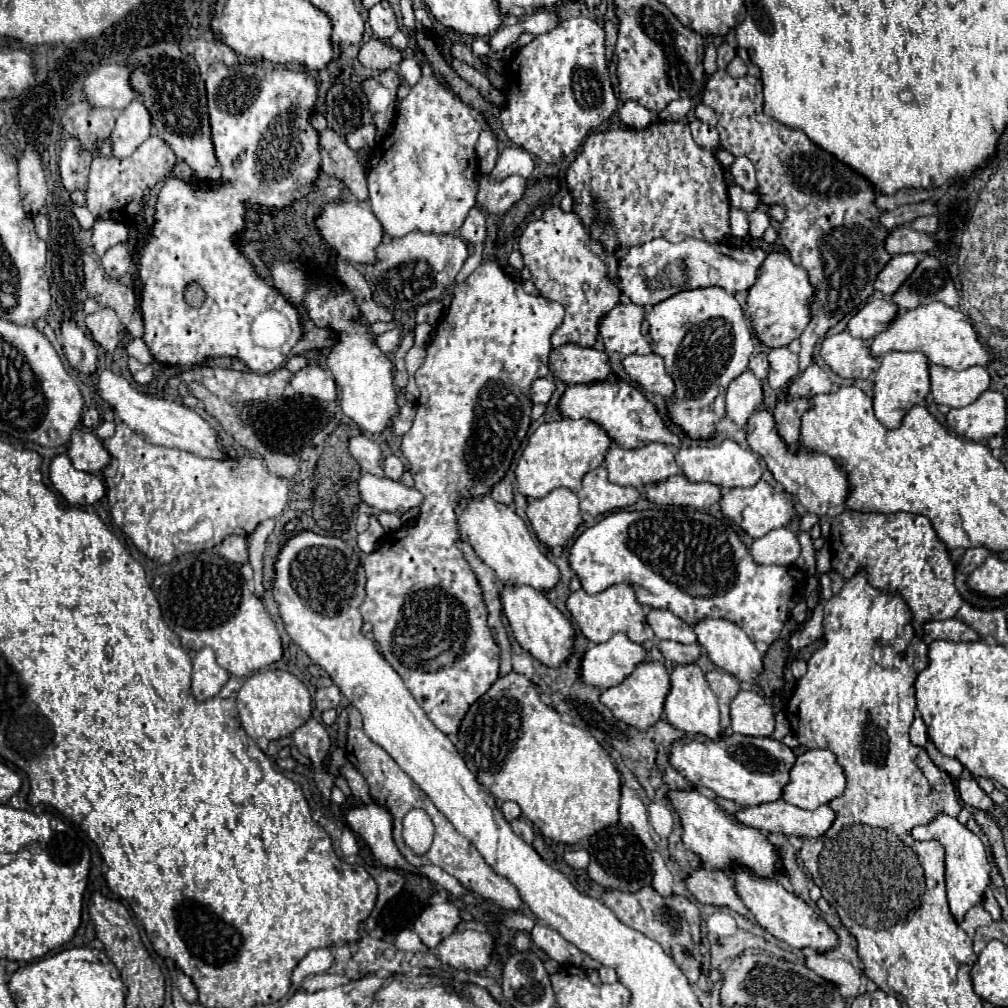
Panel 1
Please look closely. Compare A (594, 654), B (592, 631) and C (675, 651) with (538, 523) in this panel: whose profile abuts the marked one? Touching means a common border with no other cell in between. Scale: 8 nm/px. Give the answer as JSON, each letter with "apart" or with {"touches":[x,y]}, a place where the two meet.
{"A":"apart","B":"apart","C":"apart"}

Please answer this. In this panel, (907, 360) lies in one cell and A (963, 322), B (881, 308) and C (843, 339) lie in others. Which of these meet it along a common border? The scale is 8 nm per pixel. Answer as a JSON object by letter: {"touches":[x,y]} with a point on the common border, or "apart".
{"A":{"touches":[908,351]},"B":"apart","C":{"touches":[877,368]}}

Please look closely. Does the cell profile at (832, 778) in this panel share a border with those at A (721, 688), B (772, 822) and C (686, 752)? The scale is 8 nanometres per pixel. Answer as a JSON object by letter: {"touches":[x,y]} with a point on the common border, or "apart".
{"A":"apart","B":{"touches":[802,807]},"C":{"touches":[789,774]}}

